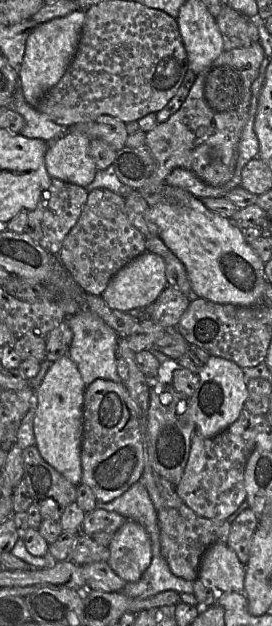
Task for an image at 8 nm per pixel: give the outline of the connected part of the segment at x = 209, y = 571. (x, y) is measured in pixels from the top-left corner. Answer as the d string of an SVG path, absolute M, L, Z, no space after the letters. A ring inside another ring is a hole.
M224 542L211 545L201 559L199 579L218 593L244 593L246 568Z

